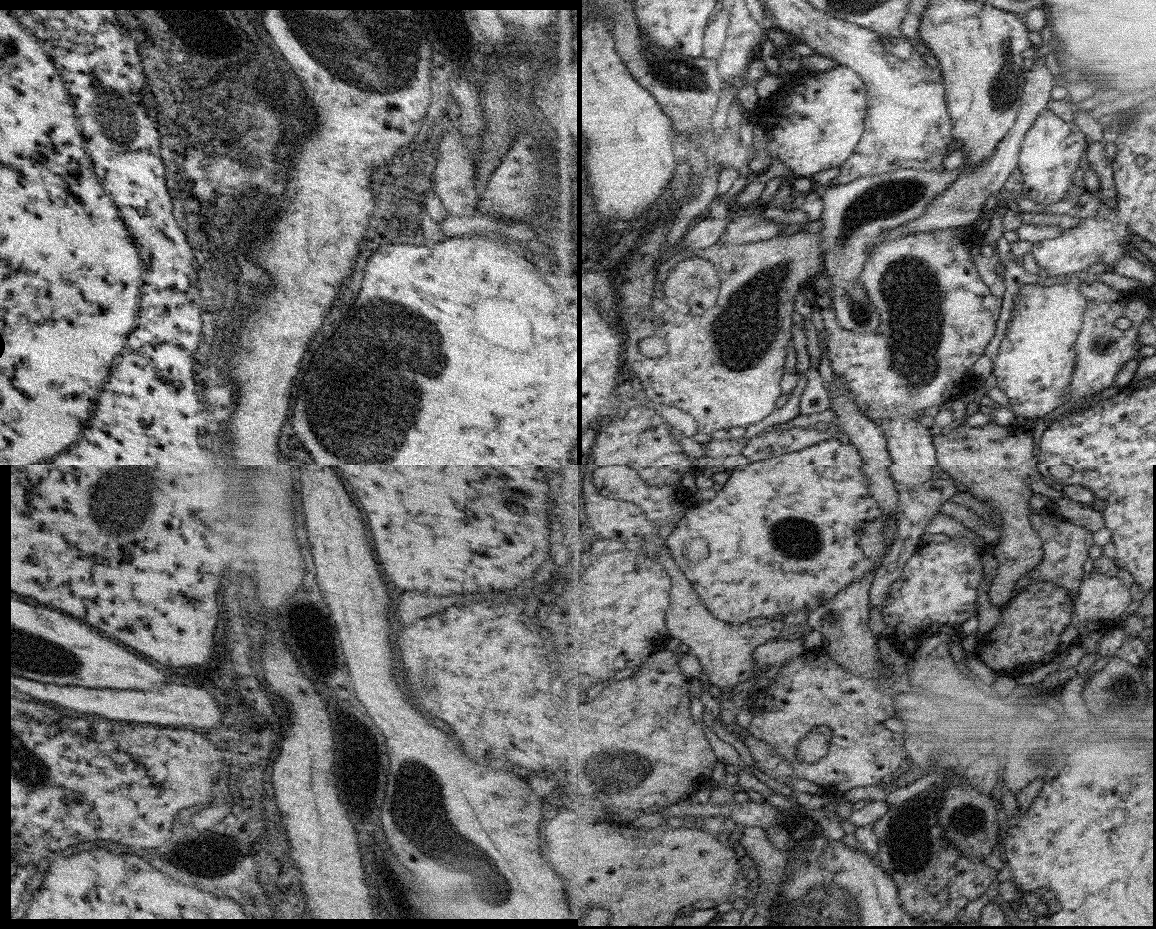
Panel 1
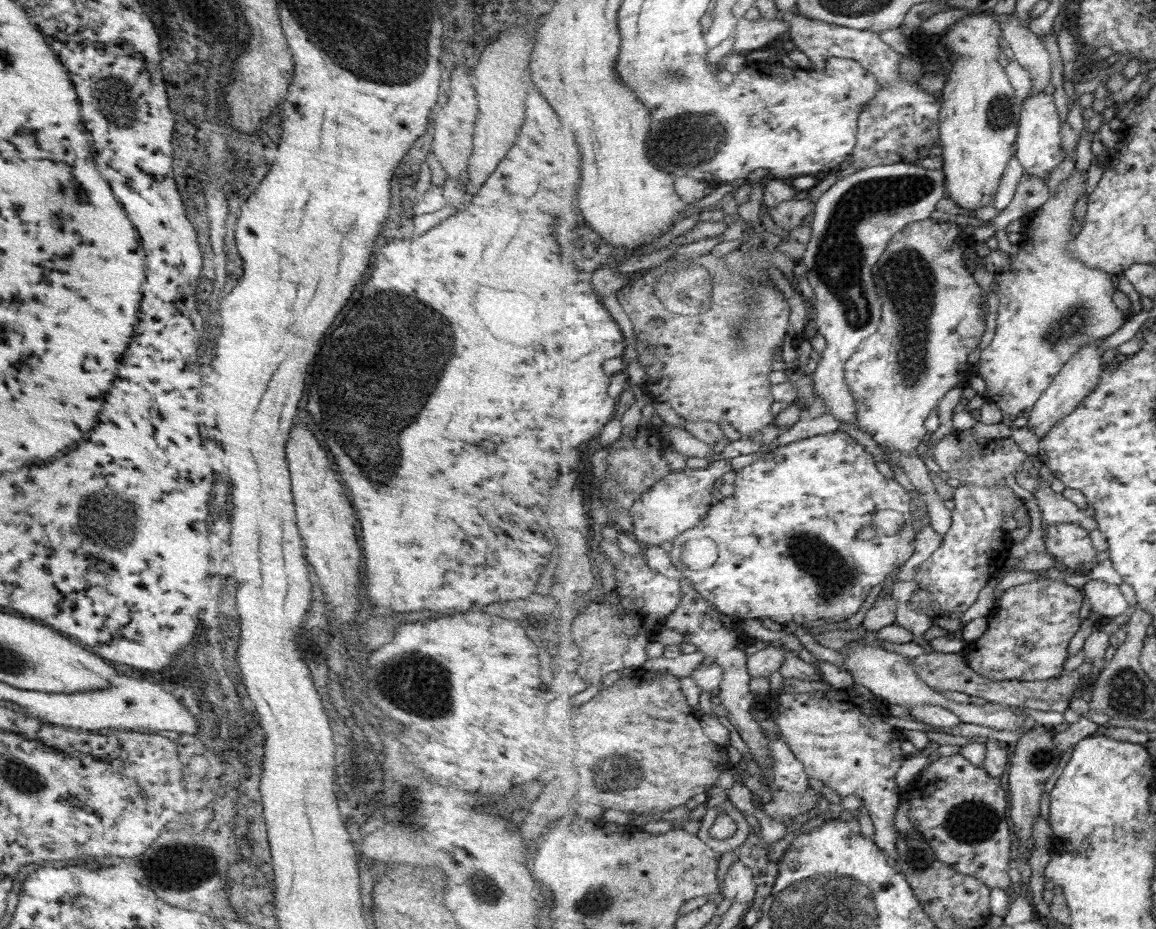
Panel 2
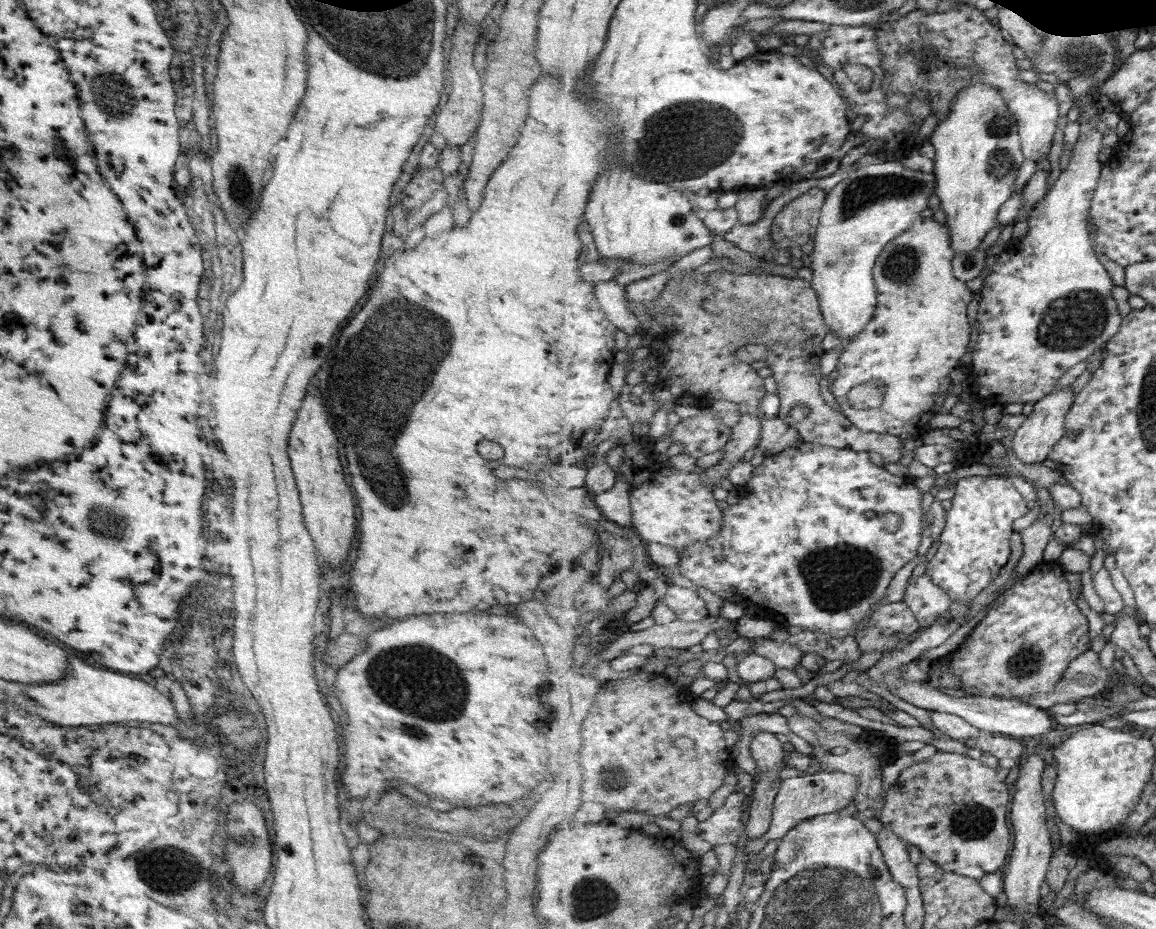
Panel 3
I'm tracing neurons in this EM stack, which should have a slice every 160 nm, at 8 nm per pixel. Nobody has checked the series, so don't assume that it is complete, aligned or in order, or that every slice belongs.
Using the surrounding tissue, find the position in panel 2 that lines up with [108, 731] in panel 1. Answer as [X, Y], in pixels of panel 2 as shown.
[97, 741]

